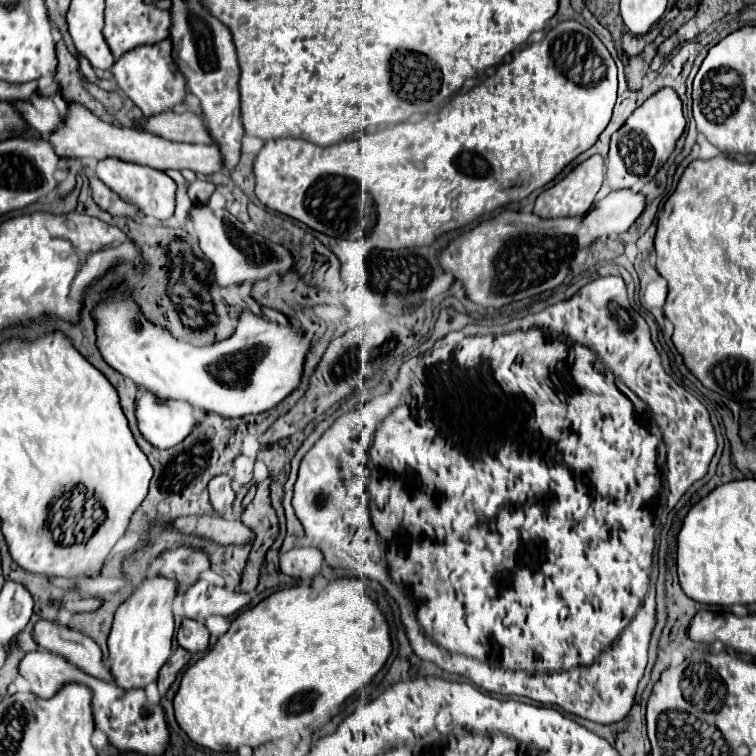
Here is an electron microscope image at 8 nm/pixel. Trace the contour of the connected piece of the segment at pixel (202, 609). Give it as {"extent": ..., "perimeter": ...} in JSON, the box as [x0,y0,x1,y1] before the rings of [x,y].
{"extent":[184,580,250,622],"perimeter":[[[198,580],[184,594],[184,616],[204,622],[208,616],[236,616],[242,608],[250,604],[250,594],[228,592],[206,580]]]}

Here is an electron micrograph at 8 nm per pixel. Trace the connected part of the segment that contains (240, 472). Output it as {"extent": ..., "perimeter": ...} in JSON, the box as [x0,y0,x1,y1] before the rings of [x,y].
{"extent":[234,456,254,486],"perimeter":[[[238,456],[238,458],[234,460],[234,466],[236,466],[236,478],[234,478],[234,480],[236,480],[240,486],[248,484],[248,482],[252,480],[252,474],[254,474],[254,460],[248,458],[248,456]]]}

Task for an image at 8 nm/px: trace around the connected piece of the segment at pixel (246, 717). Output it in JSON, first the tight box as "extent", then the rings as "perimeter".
{"extent":[174,578,392,752],"perimeter":[[[338,578],[332,580],[324,590],[314,590],[312,586],[292,586],[280,592],[274,592],[272,596],[264,598],[260,604],[256,604],[254,608],[244,610],[242,614],[238,614],[232,624],[230,630],[218,638],[218,642],[196,662],[192,664],[180,680],[180,688],[174,696],[174,712],[176,712],[176,720],[180,724],[180,728],[188,734],[188,738],[204,748],[216,750],[216,752],[234,752],[240,746],[250,746],[250,748],[258,748],[262,744],[280,740],[288,734],[292,734],[294,730],[306,728],[310,724],[314,724],[316,720],[324,720],[328,716],[332,716],[332,712],[336,712],[336,708],[348,698],[352,696],[362,686],[366,686],[376,672],[384,666],[386,658],[392,652],[392,644],[390,644],[390,636],[388,636],[388,624],[382,616],[382,612],[378,610],[378,606],[374,604],[374,600],[368,596],[366,592],[366,584],[362,578]]]}

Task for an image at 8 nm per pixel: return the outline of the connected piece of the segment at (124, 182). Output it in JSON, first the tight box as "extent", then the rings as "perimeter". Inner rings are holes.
{"extent":[96,158,176,222],"perimeter":[[[104,158],[96,166],[96,176],[112,192],[116,192],[124,202],[136,206],[144,216],[150,216],[156,222],[166,222],[168,218],[174,216],[174,208],[176,208],[176,182],[170,176],[166,176],[164,172],[154,170],[150,166],[142,166],[142,164],[122,162],[118,158]]]}

